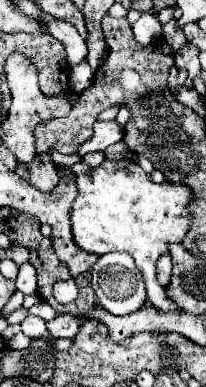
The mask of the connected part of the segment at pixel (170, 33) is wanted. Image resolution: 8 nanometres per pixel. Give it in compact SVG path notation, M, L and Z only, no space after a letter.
M172 19L170 23L164 25L164 39L166 39L174 49L180 49L182 45L186 45L186 37L184 37L184 33L182 33L176 25L178 25L176 19Z

